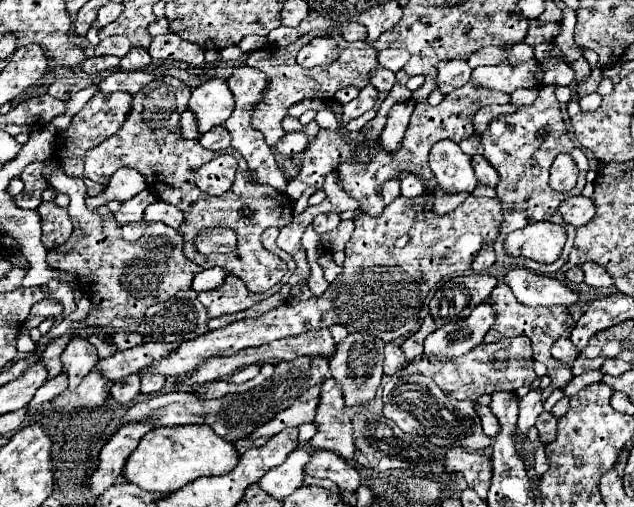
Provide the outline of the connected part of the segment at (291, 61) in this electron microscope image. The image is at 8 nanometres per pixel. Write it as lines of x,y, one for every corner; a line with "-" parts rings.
333,27
330,34
333,34
333,38
337,41
338,49
340,49
340,57
326,65
326,67
312,67
312,69
304,69
296,63
296,56
298,51
308,44
312,39
318,37
317,34
321,34
320,31
310,31
308,34
300,37
296,43
288,45
288,47
278,47
278,45
266,45
254,53
250,53
250,57
246,59
246,65
248,67
254,67
262,73
268,75
268,87
264,89
262,93
262,99
254,105
254,109
250,111
252,115
252,125
256,129
260,129
268,141
268,145
274,149
274,155
278,161
282,159
288,159
288,157
280,157
276,153
276,141
284,135
284,129
280,127
280,121
286,117
286,109
292,107
294,103
306,99
306,97
314,97
314,99
332,99
336,91
344,89
344,87
350,87
350,85
356,85
356,87
364,87
368,83
368,73
378,65
376,61
376,49
372,45
368,45
366,41
354,41
354,43
348,43
340,37
340,31

